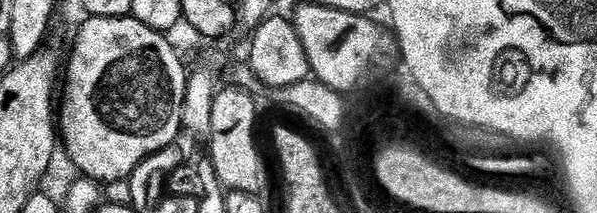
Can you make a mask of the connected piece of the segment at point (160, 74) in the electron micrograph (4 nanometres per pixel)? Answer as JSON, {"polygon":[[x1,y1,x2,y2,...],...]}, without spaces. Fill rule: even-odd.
{"polygon":[[87,16,85,18,86,22,83,23,82,26,78,29,78,38,74,41,74,50,70,53,70,66,65,66,64,69,64,77,66,73,66,94,63,95,62,101,60,97,60,141,62,144,62,141,64,144,66,144,66,153,68,156,70,156,70,161,72,164,75,165,76,168,79,169,81,176,83,178,90,178,91,181,97,182,97,183,104,183,104,181,122,181,125,182,129,177,131,177,132,174,136,171,136,167,139,163,146,160,147,157,150,157,153,155,153,153,161,153,163,151,169,150,171,148,170,145,173,143,174,140,177,138,179,139,180,134,182,132,182,123,181,123,181,107,182,107,182,99,184,97,185,93,185,85,186,80,188,76,188,69,182,66,182,61,180,58,178,58,178,53,176,50,173,49,172,46,170,46,170,37,160,34,152,27,148,27,144,23,140,23,139,21,134,18,134,16,128,16,128,17,117,17,116,19,104,19,103,17,91,17]]}

